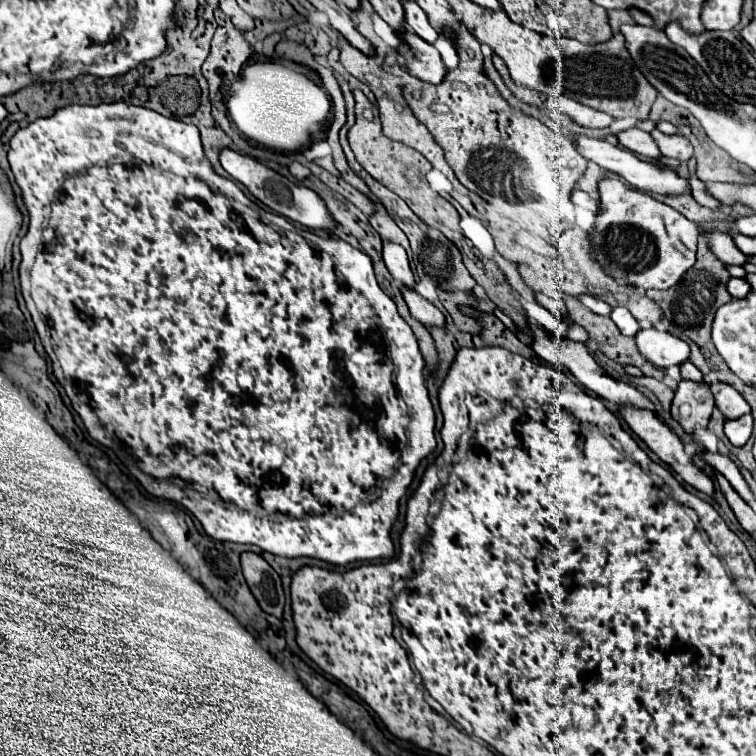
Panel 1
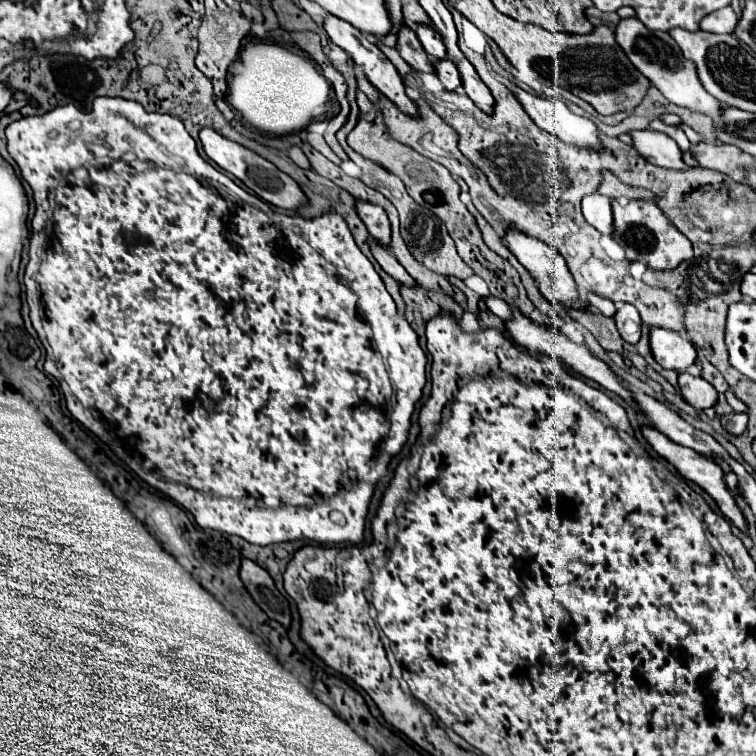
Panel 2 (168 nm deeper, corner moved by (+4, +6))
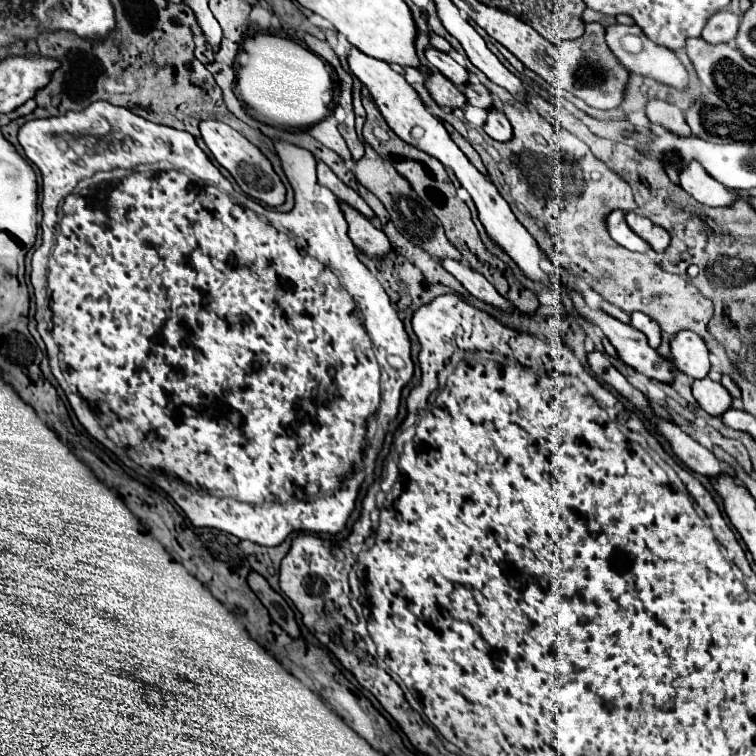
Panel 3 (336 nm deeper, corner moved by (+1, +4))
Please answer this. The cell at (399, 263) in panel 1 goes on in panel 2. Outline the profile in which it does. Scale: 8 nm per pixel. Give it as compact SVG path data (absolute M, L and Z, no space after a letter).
M357 200L355 204L357 204L357 214L361 216L369 234L373 238L377 238L383 246L389 246L391 230L389 230L389 220L387 220L385 210L377 204L369 204L369 202L363 202L363 200Z

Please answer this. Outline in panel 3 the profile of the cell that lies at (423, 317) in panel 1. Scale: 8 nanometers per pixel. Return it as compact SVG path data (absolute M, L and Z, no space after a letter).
M340 202L340 206L344 206L344 214L348 220L348 236L364 256L384 258L394 250L386 234L378 230L368 218L364 218L362 214L356 214L356 210L352 210L344 202Z

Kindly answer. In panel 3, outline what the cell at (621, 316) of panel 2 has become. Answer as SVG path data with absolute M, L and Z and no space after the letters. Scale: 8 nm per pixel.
M632 312L630 326L636 328L636 330L640 330L640 332L644 332L646 338L648 338L648 344L652 348L658 348L658 344L660 344L660 326L652 318L648 318L642 312Z

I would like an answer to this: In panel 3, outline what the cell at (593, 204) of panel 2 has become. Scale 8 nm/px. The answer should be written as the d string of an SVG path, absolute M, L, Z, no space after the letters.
M612 210L608 216L606 216L606 228L608 228L608 234L614 242L618 242L620 246L628 248L628 250L634 250L634 252L648 252L650 246L640 240L640 236L636 236L628 224L624 222L624 212L622 210Z

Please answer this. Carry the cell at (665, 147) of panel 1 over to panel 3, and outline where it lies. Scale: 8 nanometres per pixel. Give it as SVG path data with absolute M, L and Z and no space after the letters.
M662 100L648 102L646 114L648 114L652 124L662 126L666 130L672 130L672 134L676 134L680 138L688 138L692 134L686 120L684 120L684 114L676 106L672 106L668 102L662 102Z

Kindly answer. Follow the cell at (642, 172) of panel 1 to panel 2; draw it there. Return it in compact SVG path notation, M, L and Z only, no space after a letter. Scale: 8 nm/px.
M521 88L515 90L515 98L525 108L525 112L537 122L539 128L553 132L569 144L583 144L587 148L599 146L597 126L589 118L573 114L561 100L541 98Z

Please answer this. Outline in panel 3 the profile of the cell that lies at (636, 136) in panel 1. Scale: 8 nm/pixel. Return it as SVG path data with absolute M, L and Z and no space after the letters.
M696 160L682 162L676 166L676 170L680 176L682 188L688 194L692 194L698 202L702 202L706 206L724 206L724 204L734 202L734 194L730 190L726 190L726 186L722 186L720 182L710 178L706 174L706 170L700 166L700 162L696 162Z

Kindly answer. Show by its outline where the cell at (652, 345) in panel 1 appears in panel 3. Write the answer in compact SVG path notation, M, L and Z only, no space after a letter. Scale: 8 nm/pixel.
M682 330L672 338L670 360L680 372L688 374L690 378L704 378L710 370L708 348L704 340L690 330Z

